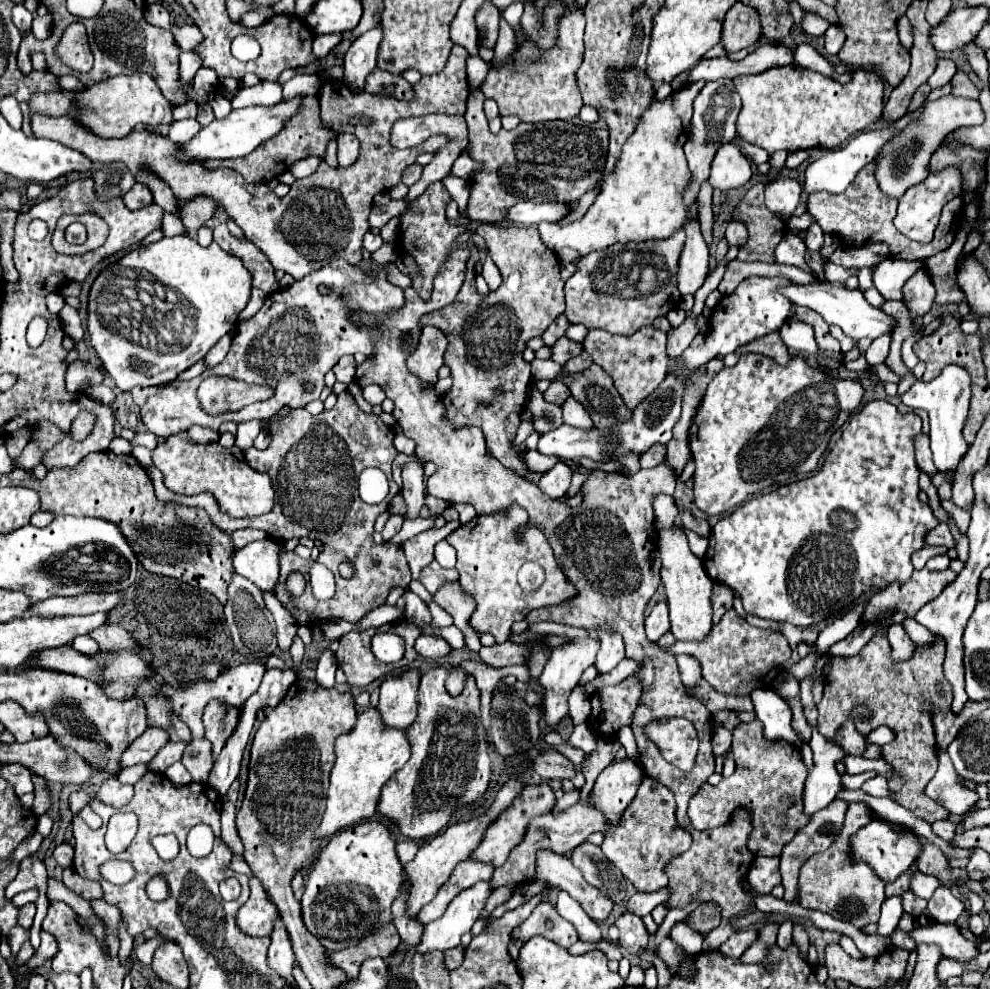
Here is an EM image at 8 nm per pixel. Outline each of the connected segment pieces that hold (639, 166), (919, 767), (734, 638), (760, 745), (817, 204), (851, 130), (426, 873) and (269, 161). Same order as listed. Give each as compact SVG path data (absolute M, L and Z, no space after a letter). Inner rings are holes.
M704 80L690 82L688 86L672 92L666 100L652 102L648 112L642 114L632 136L624 142L616 168L604 178L600 194L590 210L580 220L564 226L556 222L540 222L538 232L542 244L554 252L568 246L578 250L580 256L586 256L592 250L606 250L616 242L666 240L688 220L696 220L698 204L686 206L682 200L682 194L690 182L690 170L682 146L690 132L692 102L702 88Z
M886 628L878 630L856 656L832 658L830 672L824 678L824 696L818 704L818 730L828 740L836 736L850 710L858 704L866 704L874 712L870 720L856 722L860 734L866 736L880 724L894 732L894 740L882 746L882 758L892 766L892 776L888 778L890 798L928 824L948 818L948 810L924 794L924 788L934 778L938 766L934 726L930 712L924 710L924 702L940 710L948 710L952 702L952 686L943 672L944 640L938 638L936 644L938 646L932 648L916 648L914 656L906 662L892 662ZM938 683L941 691L937 690Z
M732 608L722 616L720 624L714 626L704 640L674 642L664 650L670 654L694 656L700 662L702 678L712 684L714 690L734 696L750 694L752 688L768 688L790 658L790 644L782 634L750 626Z
M760 720L742 722L732 732L732 754L736 770L730 778L722 778L718 786L704 784L696 798L690 800L688 816L696 828L716 828L726 824L734 810L744 808L752 818L752 836L748 836L748 850L754 856L780 856L784 844L810 822L804 814L802 790L806 780L806 766L800 748L784 740L764 738Z
M872 162L868 166L864 166L858 176L854 178L854 182L846 188L846 192L842 194L830 194L830 192L812 192L808 196L808 212L818 220L820 228L828 234L838 234L844 232L844 244L846 246L868 246L874 242L886 242L892 250L892 258L904 258L904 260L922 260L928 256L934 256L942 250L946 250L952 242L954 242L954 232L958 232L960 228L960 220L962 220L962 202L960 200L952 200L944 206L942 210L942 218L940 218L940 230L936 230L936 236L930 244L920 244L914 240L908 240L904 234L900 234L892 220L896 216L896 200L888 200L888 196L884 196L872 176Z
M796 64L772 68L772 72L762 72L760 76L736 76L732 82L742 98L736 132L750 144L764 148L768 154L816 146L836 148L850 136L870 128L882 114L884 82L874 70L870 72L866 68L856 68L848 84L840 84Z
M510 778L502 790L496 794L496 800L494 804L480 816L468 820L468 822L458 822L458 824L452 824L448 826L444 832L440 832L436 838L428 840L420 850L418 850L418 856L408 862L404 866L404 882L410 884L408 888L408 908L406 908L406 914L408 916L416 916L420 912L420 908L424 904L428 904L428 900L432 900L432 896L436 896L440 884L444 884L444 880L448 880L448 876L452 874L454 866L462 860L466 860L472 852L472 848L476 848L476 844L480 842L480 836L484 834L484 828L488 828L490 820L496 820L496 814L500 814L508 804L512 804L512 800L522 792L524 784L516 778Z
M302 96L300 98L300 108L298 112L284 122L282 130L272 136L270 140L266 140L264 144L260 144L254 152L250 152L248 156L244 158L236 158L236 160L206 160L204 162L204 168L232 168L236 170L238 174L242 174L242 178L246 182L252 182L252 184L258 184L258 182L268 182L272 178L276 178L280 172L288 170L292 166L292 162L300 160L300 158L306 158L306 156L324 156L326 152L326 146L330 142L330 138L336 138L338 132L332 130L330 126L326 126L320 118L320 112L318 112L318 98L316 96Z

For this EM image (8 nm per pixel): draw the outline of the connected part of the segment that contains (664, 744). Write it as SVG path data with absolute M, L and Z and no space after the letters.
M654 720L644 726L644 734L656 742L662 756L678 766L680 770L688 770L698 752L698 736L690 722L678 720Z

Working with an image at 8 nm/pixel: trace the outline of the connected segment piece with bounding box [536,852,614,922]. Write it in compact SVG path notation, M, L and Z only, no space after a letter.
M540 852L540 864L536 870L536 878L546 880L550 886L566 890L594 922L606 920L612 912L614 904L594 886L590 886L584 880L582 872L564 856L554 852Z

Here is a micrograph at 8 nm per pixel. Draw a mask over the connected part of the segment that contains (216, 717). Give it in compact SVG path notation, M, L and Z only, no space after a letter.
M212 700L204 708L204 728L206 728L206 738L212 742L214 758L220 754L228 736L234 732L238 720L240 712L220 700Z

